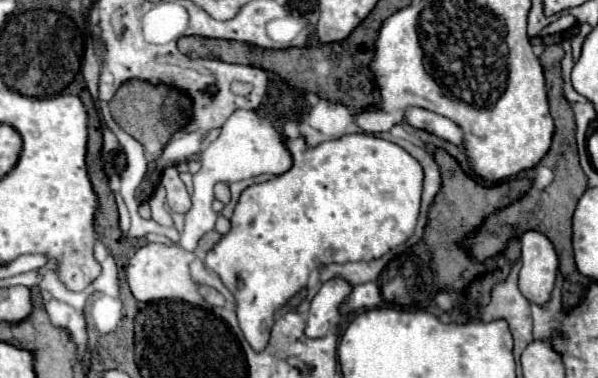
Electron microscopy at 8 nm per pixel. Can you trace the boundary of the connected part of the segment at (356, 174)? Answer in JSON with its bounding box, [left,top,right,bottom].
[205,133,423,351]

